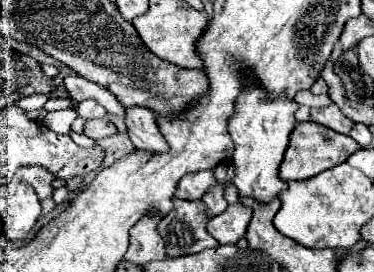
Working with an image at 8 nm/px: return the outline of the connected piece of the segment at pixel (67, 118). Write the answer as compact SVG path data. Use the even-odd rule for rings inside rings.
M75 109L53 111L53 113L47 113L47 127L53 129L55 133L69 135L69 131L71 131L71 123L73 123L75 119L77 119L77 111L75 111Z

